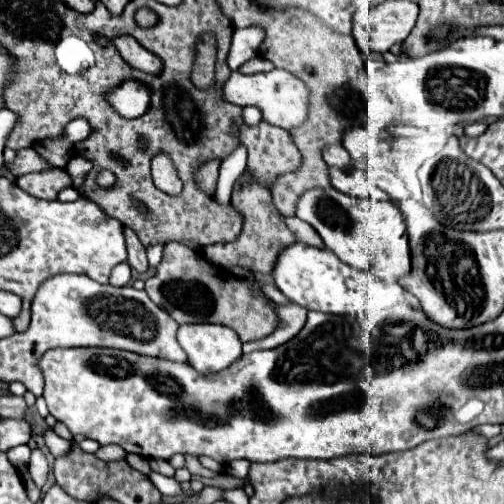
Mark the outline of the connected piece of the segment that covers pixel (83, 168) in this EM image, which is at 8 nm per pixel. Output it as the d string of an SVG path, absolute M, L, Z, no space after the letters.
M76 155L70 159L66 171L72 175L72 179L74 179L74 187L76 187L76 189L80 189L80 183L84 183L84 177L88 175L90 169L92 169L92 163L90 163L88 159L84 159L84 157L76 157Z

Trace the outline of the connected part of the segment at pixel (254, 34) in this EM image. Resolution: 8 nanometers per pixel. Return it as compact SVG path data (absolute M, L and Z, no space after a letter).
M248 27L248 29L236 29L234 31L234 43L228 53L228 67L238 69L240 63L246 63L256 55L258 43L262 43L264 33L258 27Z

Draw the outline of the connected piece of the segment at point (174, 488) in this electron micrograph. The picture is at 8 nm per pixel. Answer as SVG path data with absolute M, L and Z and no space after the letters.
M150 473L148 479L150 479L150 483L152 483L162 495L180 495L180 493L182 493L180 483L178 483L176 479L172 479L172 477L164 477L164 475L160 475L160 473Z

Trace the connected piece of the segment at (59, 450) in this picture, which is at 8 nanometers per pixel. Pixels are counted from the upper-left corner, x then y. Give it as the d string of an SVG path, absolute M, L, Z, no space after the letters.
M44 431L44 443L46 443L46 447L50 449L50 453L52 453L54 457L66 455L66 453L70 451L70 445L72 445L70 441L58 437L54 431Z

